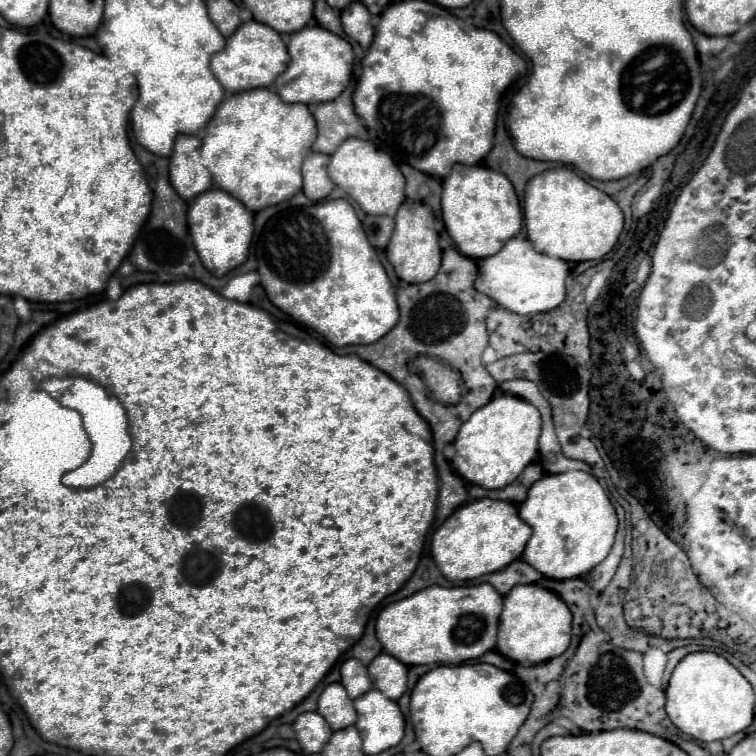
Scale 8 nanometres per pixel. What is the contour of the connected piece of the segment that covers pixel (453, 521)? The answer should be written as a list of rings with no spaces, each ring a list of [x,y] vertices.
[[[475,499],[461,505],[431,537],[431,555],[439,571],[449,579],[477,579],[485,573],[507,567],[513,559],[519,559],[525,543],[529,541],[531,527],[521,521],[513,503],[495,499]]]

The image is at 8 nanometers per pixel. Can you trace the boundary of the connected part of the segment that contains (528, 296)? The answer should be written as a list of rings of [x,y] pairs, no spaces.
[[[513,237],[497,255],[479,261],[479,275],[475,279],[475,289],[491,297],[497,305],[519,313],[543,313],[555,309],[565,299],[565,279],[569,275],[569,263],[557,257],[541,255],[533,249],[527,239]]]

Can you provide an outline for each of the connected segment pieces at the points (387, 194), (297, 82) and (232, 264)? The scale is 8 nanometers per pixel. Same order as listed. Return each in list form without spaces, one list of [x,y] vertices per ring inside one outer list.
[[[357,137],[347,139],[341,147],[331,155],[329,161],[329,177],[337,187],[341,187],[351,199],[359,203],[359,207],[367,215],[389,215],[395,217],[399,205],[405,201],[405,177],[395,165],[395,161],[371,141],[363,141]]]
[[[315,25],[303,27],[289,39],[289,67],[273,83],[285,103],[323,103],[333,101],[349,85],[353,67],[353,47],[339,35]]]
[[[209,189],[197,195],[189,207],[187,223],[205,269],[211,271],[215,277],[223,277],[227,271],[239,267],[247,259],[249,243],[253,237],[253,211],[249,211],[233,195],[221,189]]]

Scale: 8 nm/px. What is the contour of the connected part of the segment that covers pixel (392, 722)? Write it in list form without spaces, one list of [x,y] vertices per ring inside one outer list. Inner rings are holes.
[[[371,689],[355,699],[355,711],[359,715],[355,727],[361,731],[365,755],[377,755],[389,747],[395,747],[405,735],[405,719],[399,705]]]

